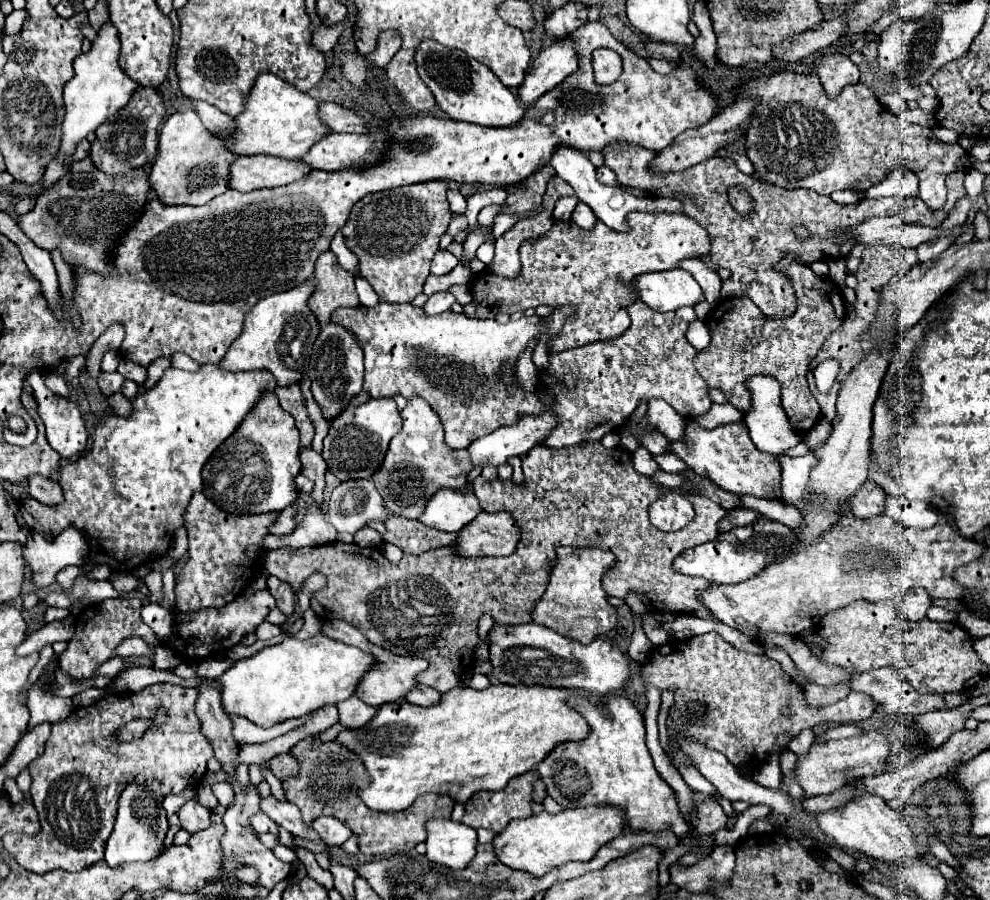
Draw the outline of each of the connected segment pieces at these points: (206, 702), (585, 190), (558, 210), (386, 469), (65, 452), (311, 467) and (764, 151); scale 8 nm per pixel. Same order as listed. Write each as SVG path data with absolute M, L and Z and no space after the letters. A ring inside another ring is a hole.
M200 684L198 686L198 698L196 698L196 716L200 718L200 726L202 726L202 734L210 740L212 748L214 748L214 756L216 760L222 764L222 770L228 776L234 776L236 772L236 764L234 760L238 758L238 744L232 736L232 720L224 714L222 710L222 702L220 702L220 692L208 684Z
M558 148L558 152L554 152L554 156L550 158L550 164L554 166L556 174L574 188L576 196L592 208L596 218L602 220L606 226L618 230L618 232L628 232L628 226L626 226L626 214L628 212L683 212L682 203L674 200L674 198L636 198L636 196L632 196L620 188L600 184L594 178L594 166L584 152L574 152L572 148Z
M566 196L566 198L560 198L554 206L554 218L556 220L570 220L570 214L572 210L576 208L578 204L578 198L576 196Z
M410 398L400 416L402 430L390 440L382 468L372 476L372 482L376 484L378 492L382 492L390 514L416 518L422 514L426 500L430 500L430 496L440 488L462 490L468 484L468 472L472 468L466 450L452 450L450 446L446 446L440 418L422 398Z
M30 372L30 376L26 378L26 382L34 388L34 398L38 402L38 414L46 426L46 432L48 432L48 442L50 446L62 456L62 458L74 458L74 456L80 456L84 450L86 450L86 440L88 440L88 434L86 434L86 426L84 426L84 420L80 416L80 410L74 408L74 402L70 402L68 398L62 398L54 392L50 392L44 384L44 374L42 372Z
M302 448L300 450L300 460L302 460L302 474L310 480L314 480L316 488L310 492L314 500L320 504L322 502L322 492L324 492L324 472L326 472L326 462L324 458L314 452L312 448Z
M782 72L768 78L746 80L738 88L738 96L754 96L754 100L760 100L754 108L754 120L746 130L746 154L754 166L752 176L772 186L810 188L824 196L830 196L836 190L868 190L868 186L880 182L888 170L906 164L920 180L918 196L930 210L940 210L946 202L946 176L950 172L970 168L968 152L964 152L958 144L944 144L930 136L930 128L904 122L888 108L884 108L876 94L864 84L846 86L834 100L830 100L816 74Z

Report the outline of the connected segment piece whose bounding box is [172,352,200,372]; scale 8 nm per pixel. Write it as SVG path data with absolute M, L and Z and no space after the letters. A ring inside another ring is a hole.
M180 352L172 356L172 362L174 362L174 366L176 366L176 368L188 368L190 372L196 372L196 370L198 370L198 366L200 366L200 364L198 364L198 362L194 362L190 356L180 354Z

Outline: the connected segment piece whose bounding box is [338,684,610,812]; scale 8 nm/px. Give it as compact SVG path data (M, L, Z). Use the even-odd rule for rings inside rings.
M490 684L484 690L474 690L470 686L456 686L442 694L438 704L428 708L414 706L408 702L384 704L374 720L360 730L342 730L338 742L356 752L370 774L370 786L362 790L362 802L378 812L398 812L412 806L412 802L426 792L450 794L456 802L466 802L476 790L502 790L510 778L534 770L542 758L546 758L554 746L560 742L584 740L590 732L582 714L566 704L566 700L578 694L590 698L604 716L610 716L602 696L588 694L584 690L552 688L552 686L510 686L510 684Z

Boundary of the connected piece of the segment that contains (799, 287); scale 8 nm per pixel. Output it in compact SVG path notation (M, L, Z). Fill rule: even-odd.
M778 260L774 268L788 276L798 302L796 312L786 318L768 318L750 298L728 298L720 302L708 316L708 332L712 340L708 348L698 352L694 362L702 380L710 388L724 392L728 402L740 412L750 410L746 378L754 374L774 376L782 386L782 406L790 418L790 424L796 432L804 434L820 420L820 406L806 382L808 364L822 348L824 340L842 326L842 320L846 318L846 304L836 284L830 278L816 276L810 266Z

